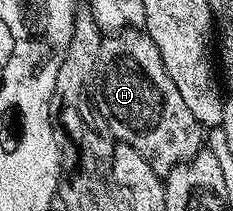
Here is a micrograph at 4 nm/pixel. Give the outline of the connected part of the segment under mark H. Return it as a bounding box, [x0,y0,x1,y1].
[96,30,203,178]

